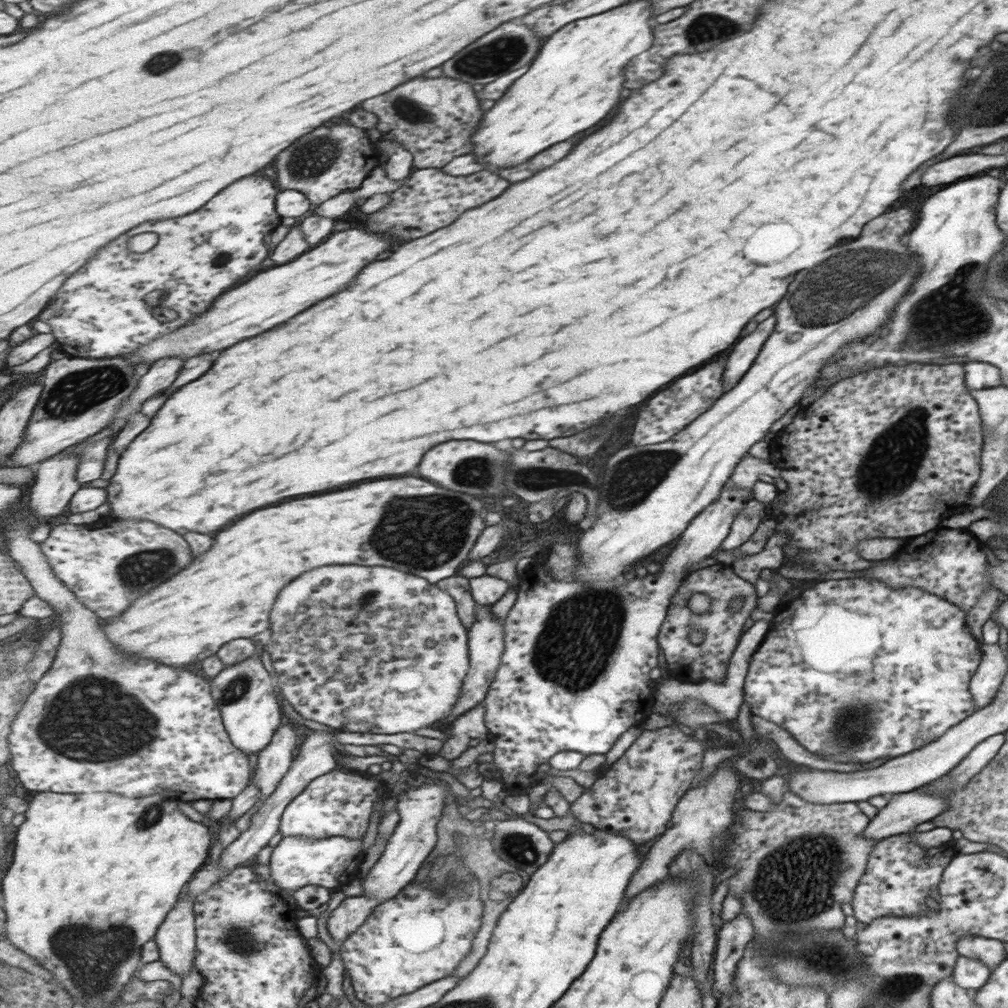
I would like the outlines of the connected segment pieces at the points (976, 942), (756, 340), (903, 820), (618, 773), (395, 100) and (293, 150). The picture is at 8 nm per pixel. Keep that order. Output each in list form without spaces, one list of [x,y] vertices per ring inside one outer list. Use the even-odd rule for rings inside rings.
[[[965,935],[957,940],[956,947],[958,956],[973,958],[981,964],[995,967],[1007,958],[1003,944],[1004,942],[983,938],[981,935]]]
[[[769,316],[755,328],[755,332],[747,334],[745,338],[741,338],[741,342],[737,342],[733,346],[724,367],[723,386],[725,391],[729,390],[749,370],[759,348],[773,332],[775,323],[775,316]]]
[[[917,789],[895,794],[886,805],[872,816],[865,828],[865,837],[873,840],[912,832],[917,824],[930,821],[945,808],[940,792],[923,792]]]
[[[677,724],[642,730],[625,752],[597,775],[590,788],[572,804],[572,814],[595,829],[621,834],[636,845],[644,844],[665,830],[677,800],[690,788],[691,778],[701,768],[703,750],[703,741],[699,742],[693,734],[684,734]]]
[[[415,78],[399,86],[399,90],[373,98],[363,106],[379,116],[377,129],[382,138],[397,140],[413,153],[417,169],[441,169],[461,154],[472,152],[475,146],[471,136],[485,116],[473,86],[455,78]]]
[[[337,124],[337,126],[323,126],[317,132],[307,134],[307,138],[301,138],[295,146],[287,148],[277,162],[277,172],[279,172],[279,188],[283,190],[301,190],[307,194],[307,198],[319,206],[323,202],[327,202],[329,198],[333,198],[338,194],[346,191],[353,191],[353,188],[359,188],[365,178],[369,177],[374,168],[379,167],[381,162],[381,150],[377,150],[377,142],[371,142],[369,134],[361,128],[349,126],[349,124]]]

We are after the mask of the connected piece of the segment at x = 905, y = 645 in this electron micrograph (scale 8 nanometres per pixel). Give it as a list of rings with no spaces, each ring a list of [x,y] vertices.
[[[845,578],[845,580],[827,580],[803,589],[794,599],[787,602],[789,606],[775,610],[769,622],[767,632],[755,652],[748,660],[748,669],[744,678],[742,694],[750,712],[761,714],[761,718],[775,722],[783,730],[787,730],[801,746],[825,760],[833,762],[871,762],[877,758],[889,760],[911,750],[917,750],[935,738],[941,737],[953,725],[959,724],[975,711],[970,693],[970,680],[973,678],[979,662],[978,641],[969,636],[963,626],[963,612],[961,607],[953,606],[933,594],[925,594],[915,588],[889,588],[877,580],[859,580],[859,578]]]

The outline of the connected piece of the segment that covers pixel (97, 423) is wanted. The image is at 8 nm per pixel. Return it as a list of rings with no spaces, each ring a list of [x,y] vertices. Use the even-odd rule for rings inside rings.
[[[126,356],[101,358],[57,359],[44,370],[44,391],[29,421],[25,439],[12,454],[13,464],[28,467],[46,461],[56,454],[103,433],[112,425],[121,405],[138,388],[141,377],[135,374],[135,365]]]

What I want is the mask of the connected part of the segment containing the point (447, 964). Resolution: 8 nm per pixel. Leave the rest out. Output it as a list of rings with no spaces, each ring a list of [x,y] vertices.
[[[475,878],[467,892],[473,892],[473,900],[447,900],[441,898],[435,885],[425,881],[420,884],[411,882],[397,897],[377,906],[375,913],[367,918],[365,924],[342,942],[340,954],[347,969],[350,970],[351,982],[356,998],[368,1007],[391,1002],[395,998],[417,992],[432,982],[447,978],[471,952],[471,942],[483,924],[483,902],[481,886]]]

